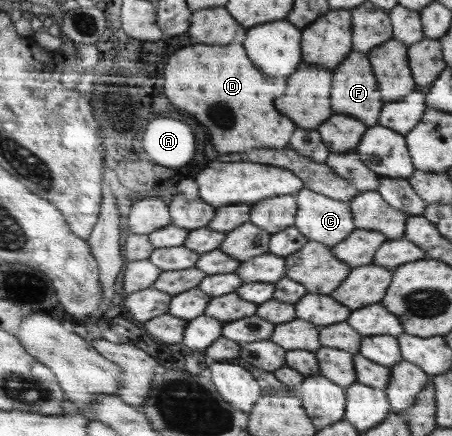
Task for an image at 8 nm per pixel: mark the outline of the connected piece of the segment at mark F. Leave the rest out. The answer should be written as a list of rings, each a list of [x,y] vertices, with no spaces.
[[[352,50],[348,58],[335,70],[332,76],[333,86],[333,112],[341,112],[347,116],[357,116],[357,120],[364,121],[368,126],[375,126],[379,122],[380,112],[384,108],[383,94],[380,92],[379,81],[376,79],[375,70],[366,53]]]

